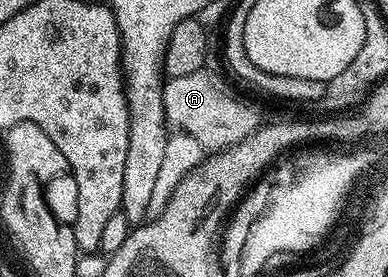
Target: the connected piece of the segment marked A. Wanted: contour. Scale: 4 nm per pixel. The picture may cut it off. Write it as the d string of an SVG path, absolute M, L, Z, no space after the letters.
M209 69L187 73L187 77L175 77L165 83L163 93L165 121L170 128L180 129L195 137L206 152L212 153L229 147L262 126L261 111L253 103L240 99L223 80L212 75Z

